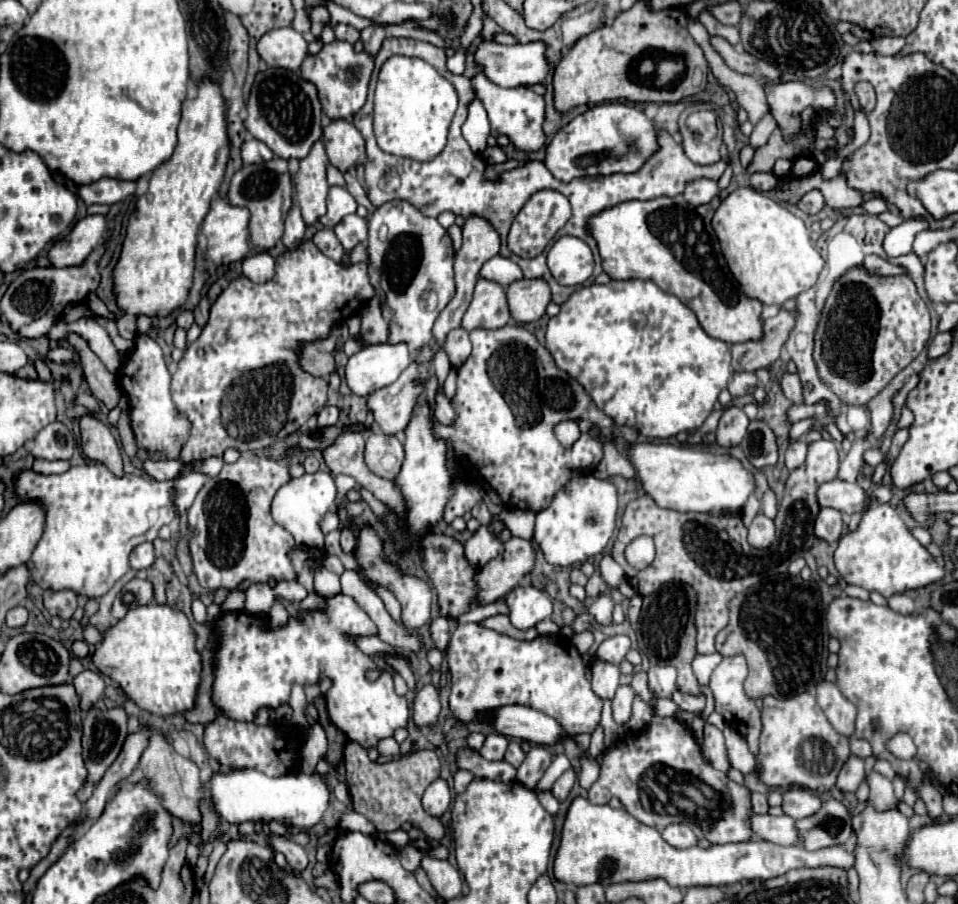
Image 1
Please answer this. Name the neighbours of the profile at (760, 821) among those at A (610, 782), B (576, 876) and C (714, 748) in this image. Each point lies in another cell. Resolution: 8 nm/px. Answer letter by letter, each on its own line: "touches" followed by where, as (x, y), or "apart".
A: touches (750, 825)
B: touches (776, 843)
C: apart

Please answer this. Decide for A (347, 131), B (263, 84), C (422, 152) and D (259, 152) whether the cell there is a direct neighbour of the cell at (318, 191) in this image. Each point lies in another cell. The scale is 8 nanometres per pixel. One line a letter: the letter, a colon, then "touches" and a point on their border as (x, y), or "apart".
A: touches (325, 150)
B: touches (310, 148)
C: apart
D: apart

